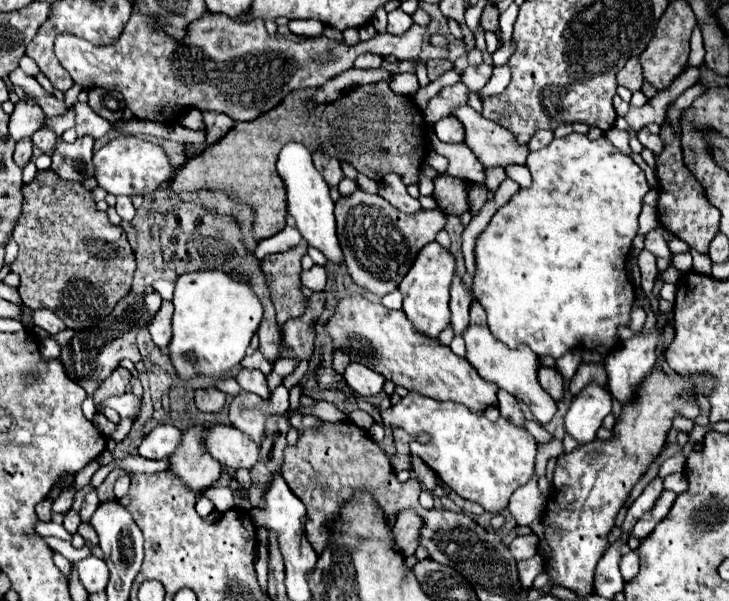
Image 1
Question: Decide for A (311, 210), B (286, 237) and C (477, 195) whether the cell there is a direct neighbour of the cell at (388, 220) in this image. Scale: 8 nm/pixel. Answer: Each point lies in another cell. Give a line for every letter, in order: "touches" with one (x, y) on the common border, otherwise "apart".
A: touches (337, 236)
B: apart
C: apart

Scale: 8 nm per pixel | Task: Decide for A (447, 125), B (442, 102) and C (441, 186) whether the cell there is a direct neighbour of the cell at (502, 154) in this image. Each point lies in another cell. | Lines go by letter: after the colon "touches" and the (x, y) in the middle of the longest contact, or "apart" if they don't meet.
A: touches (462, 124)
B: touches (458, 107)
C: apart

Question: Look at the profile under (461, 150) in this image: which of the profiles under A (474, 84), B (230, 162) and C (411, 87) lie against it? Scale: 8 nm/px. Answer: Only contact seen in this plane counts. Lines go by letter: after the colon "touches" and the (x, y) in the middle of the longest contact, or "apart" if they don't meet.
A: apart
B: touches (427, 141)
C: apart

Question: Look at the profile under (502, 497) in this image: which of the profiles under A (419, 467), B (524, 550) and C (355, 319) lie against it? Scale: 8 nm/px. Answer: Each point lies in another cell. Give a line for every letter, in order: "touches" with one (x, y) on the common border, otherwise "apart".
A: touches (425, 463)
B: apart
C: touches (447, 400)

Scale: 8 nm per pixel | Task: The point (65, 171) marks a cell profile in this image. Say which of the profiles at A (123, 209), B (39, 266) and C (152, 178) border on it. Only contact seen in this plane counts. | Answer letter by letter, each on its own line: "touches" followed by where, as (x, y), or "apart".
A: apart
B: touches (63, 178)
C: touches (93, 164)

